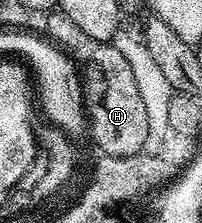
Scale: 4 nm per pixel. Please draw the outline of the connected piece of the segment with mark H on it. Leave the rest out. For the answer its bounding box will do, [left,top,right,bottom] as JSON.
[54,21,150,155]

